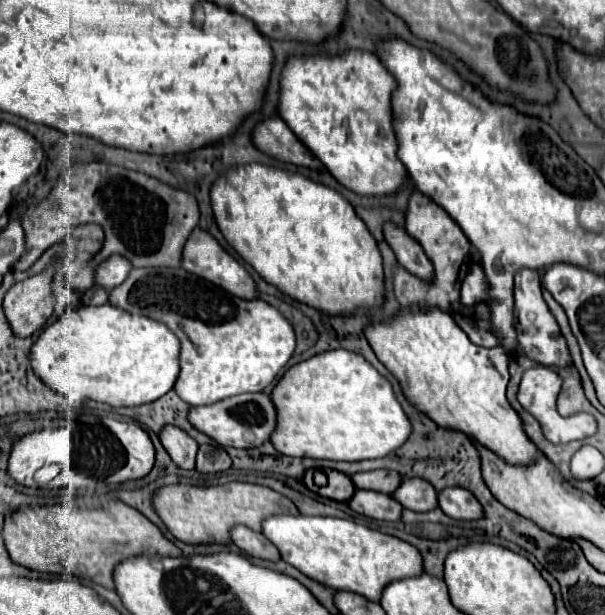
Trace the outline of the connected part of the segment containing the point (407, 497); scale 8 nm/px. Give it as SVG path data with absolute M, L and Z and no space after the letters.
M402 479L400 487L392 493L392 497L410 511L430 511L438 507L436 489L424 479Z

